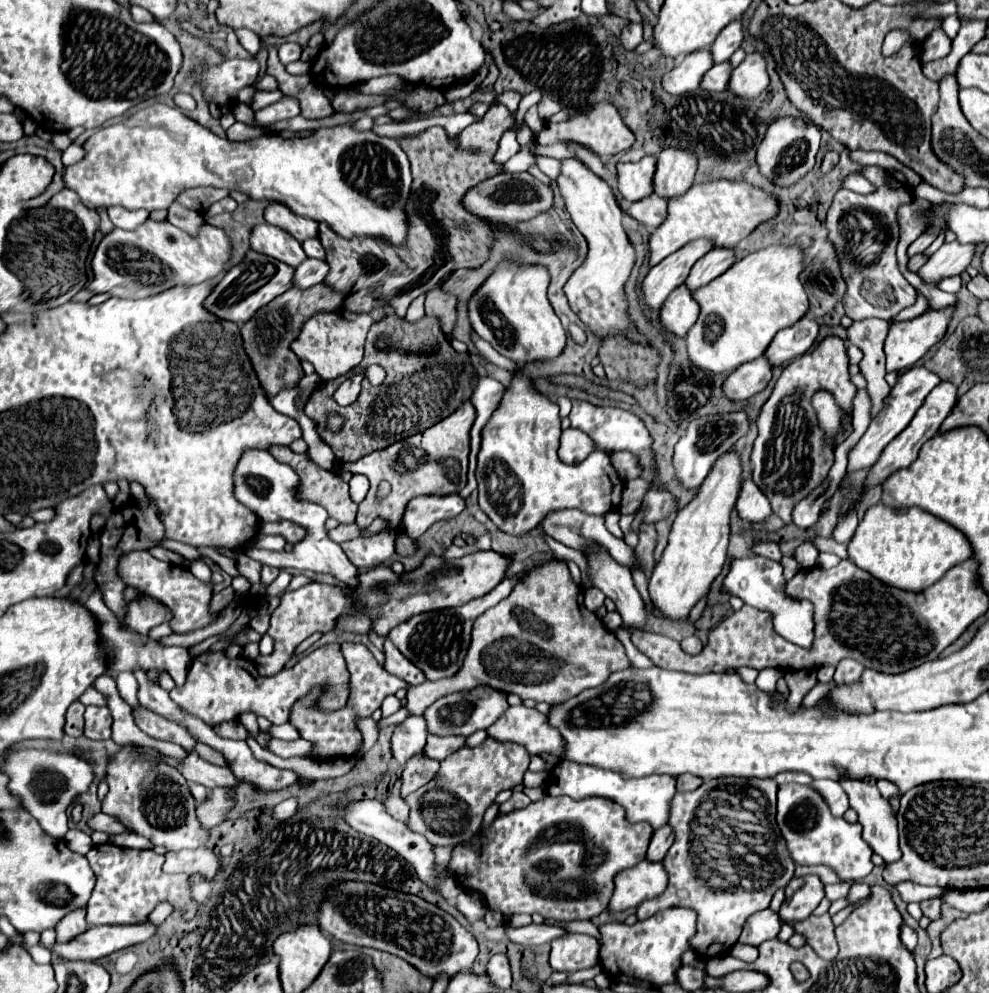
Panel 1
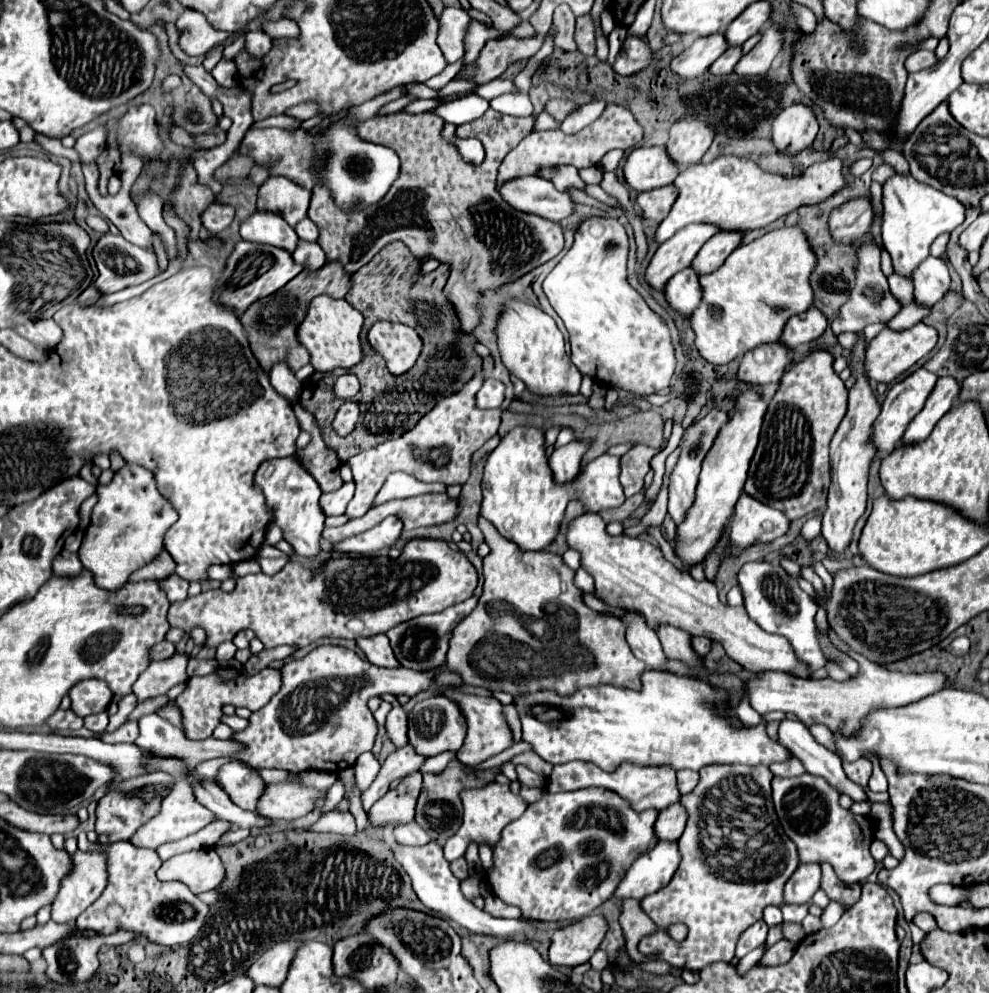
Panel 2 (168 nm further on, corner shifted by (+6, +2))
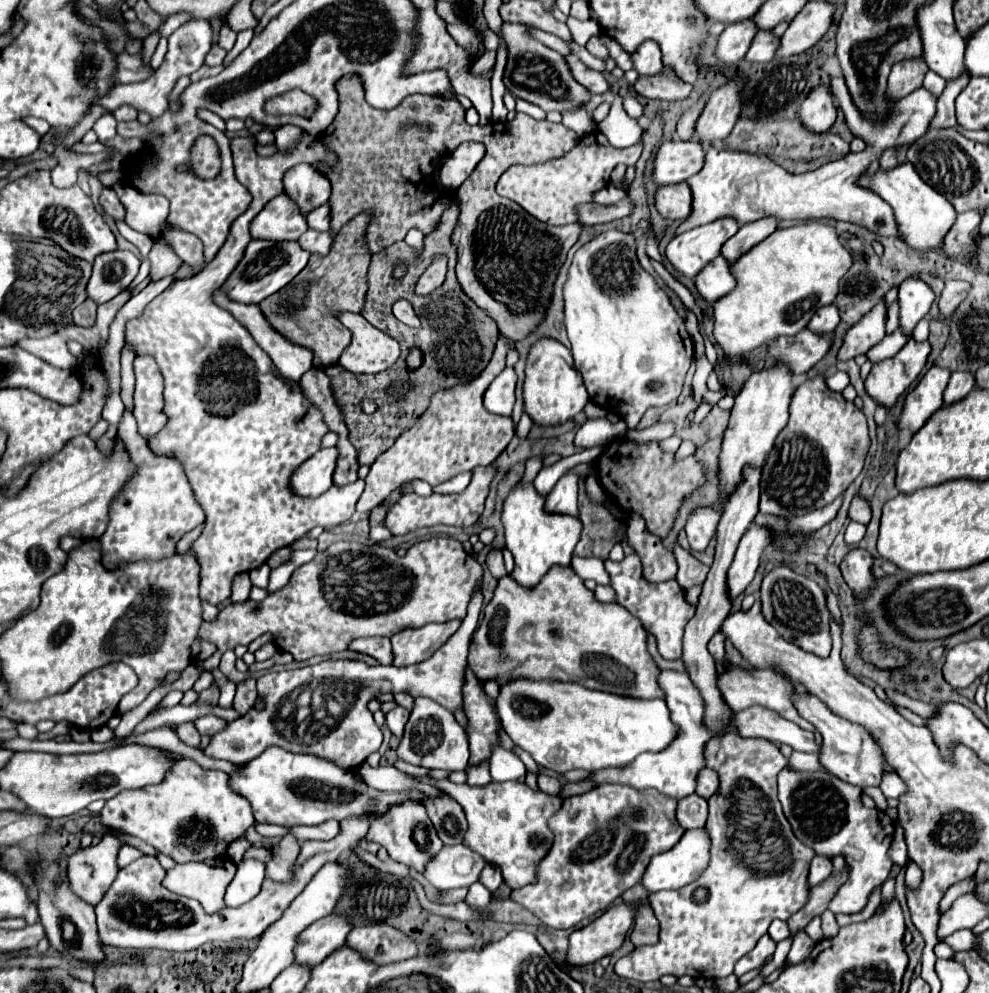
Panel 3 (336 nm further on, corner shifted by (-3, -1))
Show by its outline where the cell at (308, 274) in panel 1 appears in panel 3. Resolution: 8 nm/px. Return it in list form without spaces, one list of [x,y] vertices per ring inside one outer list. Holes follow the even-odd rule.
[[[307,230],[301,238],[299,238],[299,244],[303,250],[311,252],[311,254],[319,254],[319,256],[327,256],[329,250],[331,250],[331,244],[333,244],[333,238],[331,238],[331,232],[315,232],[315,230]]]

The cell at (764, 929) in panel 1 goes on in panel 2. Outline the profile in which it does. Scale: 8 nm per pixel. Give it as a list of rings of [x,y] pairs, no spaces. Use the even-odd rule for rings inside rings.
[[[758,921],[758,923],[750,925],[750,927],[742,933],[742,937],[740,937],[740,941],[738,941],[736,957],[742,959],[742,957],[744,957],[746,953],[750,953],[752,949],[760,947],[760,945],[766,941],[766,933],[768,933],[768,927],[766,927],[764,921]]]

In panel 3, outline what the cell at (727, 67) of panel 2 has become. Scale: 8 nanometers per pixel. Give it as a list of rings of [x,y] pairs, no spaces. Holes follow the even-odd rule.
[[[757,32],[745,54],[745,60],[747,62],[769,62],[773,58],[777,44],[779,44],[779,38],[773,38],[771,32]]]

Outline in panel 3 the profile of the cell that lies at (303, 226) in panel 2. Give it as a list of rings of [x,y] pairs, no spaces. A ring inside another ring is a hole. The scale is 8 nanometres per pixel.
[[[323,204],[323,206],[319,206],[317,210],[309,212],[309,214],[307,214],[307,224],[309,224],[309,228],[313,228],[313,230],[329,232],[329,204]]]

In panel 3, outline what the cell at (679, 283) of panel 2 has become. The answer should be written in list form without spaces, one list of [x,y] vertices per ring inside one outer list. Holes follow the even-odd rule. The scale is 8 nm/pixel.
[[[717,256],[695,276],[695,288],[699,296],[709,304],[729,294],[735,288],[735,280],[729,274],[729,264],[721,256]]]

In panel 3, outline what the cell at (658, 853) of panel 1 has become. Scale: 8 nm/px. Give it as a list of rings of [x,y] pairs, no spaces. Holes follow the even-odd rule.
[[[691,794],[677,804],[677,822],[683,830],[703,828],[707,820],[707,800],[697,794]]]

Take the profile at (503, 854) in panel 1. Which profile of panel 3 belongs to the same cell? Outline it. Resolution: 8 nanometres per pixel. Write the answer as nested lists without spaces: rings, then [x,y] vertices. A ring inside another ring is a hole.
[[[601,784],[585,794],[565,798],[561,808],[549,818],[549,828],[555,838],[549,852],[535,866],[537,880],[533,884],[515,888],[511,892],[511,900],[527,908],[549,928],[573,928],[581,920],[609,908],[611,902],[619,898],[627,888],[639,884],[653,854],[671,850],[683,836],[683,828],[679,828],[675,820],[675,808],[675,800],[659,796],[655,790],[639,792],[621,784]]]

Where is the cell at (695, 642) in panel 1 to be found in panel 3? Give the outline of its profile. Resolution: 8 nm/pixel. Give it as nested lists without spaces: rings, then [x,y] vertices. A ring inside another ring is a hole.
[[[717,632],[711,642],[709,642],[709,652],[717,662],[727,662],[725,660],[725,636],[721,632]]]

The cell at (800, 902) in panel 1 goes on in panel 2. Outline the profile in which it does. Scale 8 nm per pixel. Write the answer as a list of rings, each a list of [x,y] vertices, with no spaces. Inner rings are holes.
[[[800,863],[794,875],[784,887],[786,903],[808,903],[812,895],[820,889],[820,865],[818,863]]]

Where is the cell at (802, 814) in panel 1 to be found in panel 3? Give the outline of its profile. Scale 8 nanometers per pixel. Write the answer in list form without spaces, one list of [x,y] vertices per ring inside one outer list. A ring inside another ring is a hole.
[[[783,768],[779,774],[779,800],[795,836],[815,854],[827,858],[841,854],[847,862],[849,878],[828,905],[828,909],[835,914],[853,914],[863,910],[869,892],[881,886],[891,870],[887,850],[893,840],[893,820],[877,808],[865,808],[859,798],[861,788],[823,772],[793,772]]]

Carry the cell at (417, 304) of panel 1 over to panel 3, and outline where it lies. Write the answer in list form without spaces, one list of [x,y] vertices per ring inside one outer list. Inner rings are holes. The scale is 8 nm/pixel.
[[[413,228],[413,230],[405,236],[405,244],[407,244],[407,246],[411,246],[411,248],[415,250],[415,254],[417,254],[417,256],[421,256],[421,254],[423,254],[423,250],[425,250],[425,234]]]

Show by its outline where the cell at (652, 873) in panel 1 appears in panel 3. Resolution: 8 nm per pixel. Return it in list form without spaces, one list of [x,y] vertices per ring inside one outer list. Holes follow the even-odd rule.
[[[705,828],[685,832],[685,836],[679,840],[679,844],[675,844],[675,848],[671,848],[671,852],[661,852],[651,858],[647,870],[641,878],[641,884],[649,894],[659,892],[659,890],[683,888],[701,876],[703,868],[707,866],[707,860],[709,860],[709,840],[707,840]]]

